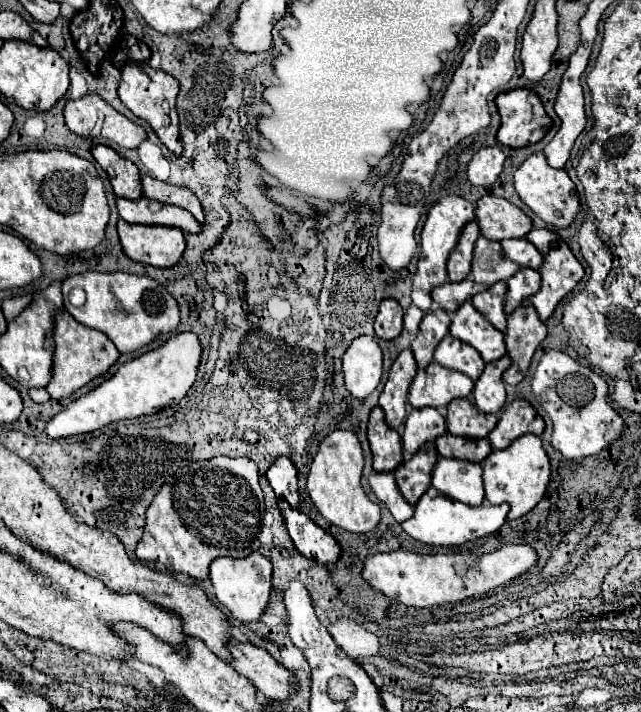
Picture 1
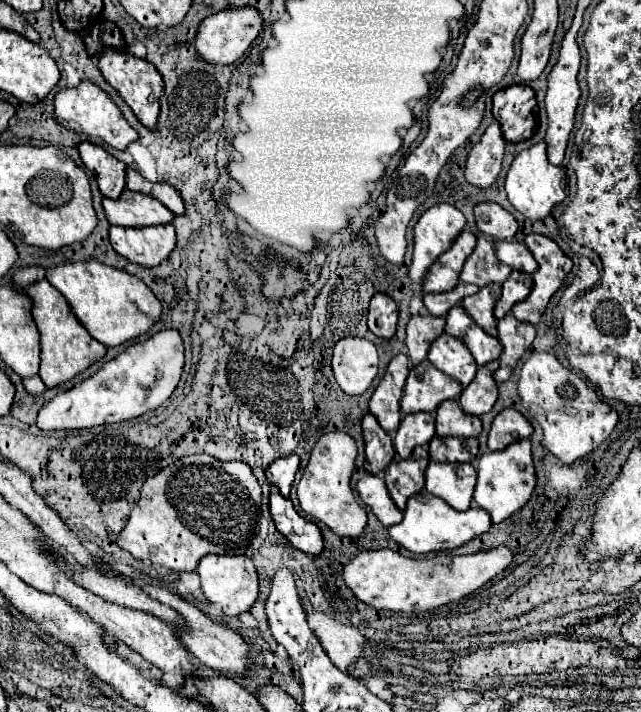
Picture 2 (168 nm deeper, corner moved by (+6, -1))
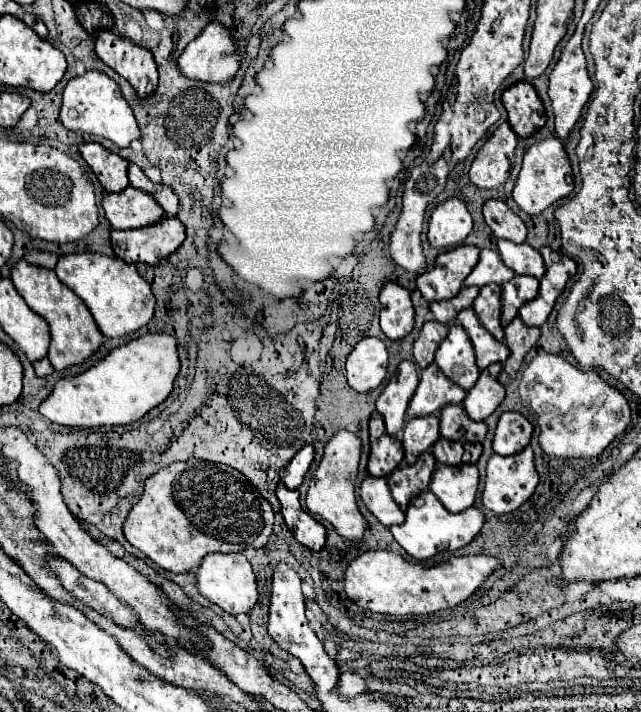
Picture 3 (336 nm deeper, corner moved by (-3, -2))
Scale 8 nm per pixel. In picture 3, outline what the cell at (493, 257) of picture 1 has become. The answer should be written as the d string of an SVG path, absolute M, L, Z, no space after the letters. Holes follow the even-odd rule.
M481 249L479 251L479 263L475 265L475 269L469 273L469 277L465 279L465 285L477 285L483 287L487 283L505 283L509 279L513 279L515 273L501 261L497 251L491 249Z

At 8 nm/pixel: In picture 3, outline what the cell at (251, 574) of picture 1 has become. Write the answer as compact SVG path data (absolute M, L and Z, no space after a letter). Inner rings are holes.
M211 553L203 559L203 563L199 565L197 573L197 591L207 597L211 603L215 603L217 607L221 607L223 611L231 613L231 615L239 615L239 613L247 613L251 611L251 607L257 603L257 581L255 581L255 573L251 569L251 563L245 559L243 553L231 553L231 555L223 555L223 553Z

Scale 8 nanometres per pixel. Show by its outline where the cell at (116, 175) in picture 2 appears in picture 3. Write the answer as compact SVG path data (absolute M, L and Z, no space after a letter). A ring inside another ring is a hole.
M83 143L79 147L81 157L87 161L87 165L97 175L99 183L109 193L119 193L123 187L129 185L127 181L127 161L111 151L107 151L99 143Z

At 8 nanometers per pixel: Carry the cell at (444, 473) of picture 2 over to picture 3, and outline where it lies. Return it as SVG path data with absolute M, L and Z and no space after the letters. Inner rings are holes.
M437 465L429 489L447 511L461 513L473 505L477 485L479 471L475 465Z

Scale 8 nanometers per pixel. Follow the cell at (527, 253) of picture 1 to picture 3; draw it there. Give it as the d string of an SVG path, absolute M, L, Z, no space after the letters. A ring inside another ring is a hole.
M499 241L499 255L507 267L511 267L517 275L531 275L541 279L545 275L545 263L537 249L529 243L513 243Z

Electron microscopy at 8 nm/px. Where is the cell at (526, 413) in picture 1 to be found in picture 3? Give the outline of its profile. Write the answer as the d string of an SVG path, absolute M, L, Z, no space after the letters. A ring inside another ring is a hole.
M503 413L497 423L493 449L499 455L515 455L529 445L533 425L521 413Z

